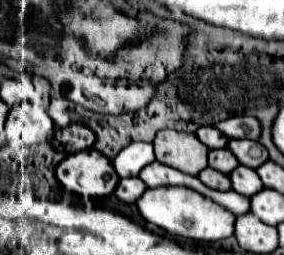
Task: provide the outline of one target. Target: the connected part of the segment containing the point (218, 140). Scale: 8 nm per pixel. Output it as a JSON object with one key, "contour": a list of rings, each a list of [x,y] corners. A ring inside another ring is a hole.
{"contour":[[[199,127],[199,131],[195,131],[197,139],[201,143],[205,143],[209,149],[221,149],[227,145],[227,137],[223,133],[219,133],[215,127]]]}

